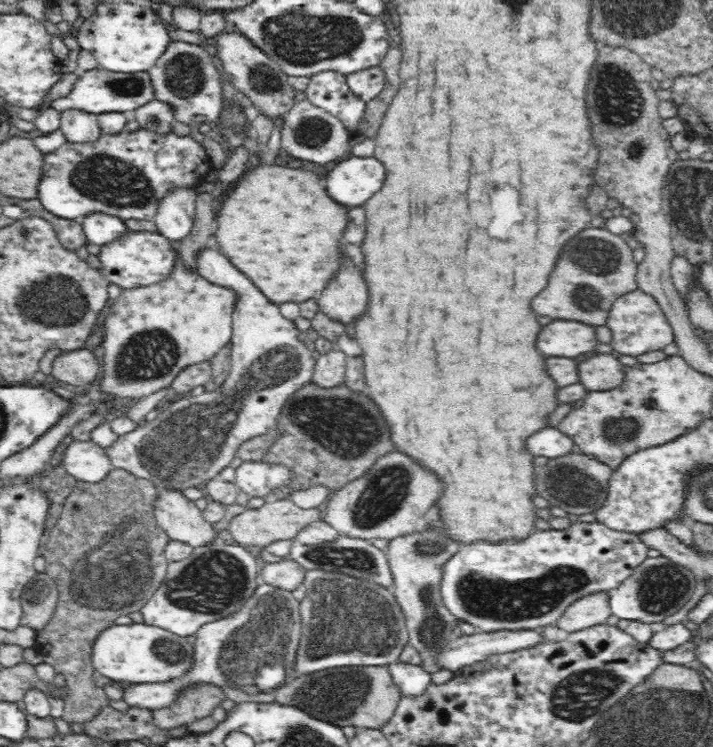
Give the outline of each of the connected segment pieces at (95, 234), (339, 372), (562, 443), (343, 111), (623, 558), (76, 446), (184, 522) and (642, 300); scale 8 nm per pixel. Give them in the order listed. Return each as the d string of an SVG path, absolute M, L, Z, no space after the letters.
M94 213L80 220L84 234L89 242L98 246L110 245L124 236L129 228L118 217Z
M337 347L320 355L315 359L311 382L322 388L332 388L344 383L347 359L348 356Z
M548 426L536 434L532 434L532 442L528 442L527 450L536 456L546 458L558 458L572 452L575 442L566 434L556 429L556 426Z
M321 71L309 77L306 97L312 105L332 115L351 134L357 134L367 103L352 93L344 74Z
M577 521L564 530L536 531L522 543L507 540L494 546L462 546L452 560L443 567L441 595L448 611L460 620L482 628L484 632L496 630L541 630L555 625L558 618L579 599L594 592L608 592L632 577L634 570L647 559L646 543L636 533L620 532L597 522Z
M73 439L64 450L61 464L68 474L84 482L100 482L113 469L107 450L92 440Z
M168 489L158 493L153 516L170 540L184 542L193 549L210 546L218 540L215 524L207 522L200 508L182 491Z
M638 288L631 293L623 294L613 302L605 325L612 332L613 350L624 356L640 356L652 350L662 350L668 344L675 343L672 327L657 300Z

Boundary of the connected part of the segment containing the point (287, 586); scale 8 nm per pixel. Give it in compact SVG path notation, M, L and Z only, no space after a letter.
M288 558L282 562L266 564L260 572L260 581L279 590L292 592L302 587L306 570L298 563Z

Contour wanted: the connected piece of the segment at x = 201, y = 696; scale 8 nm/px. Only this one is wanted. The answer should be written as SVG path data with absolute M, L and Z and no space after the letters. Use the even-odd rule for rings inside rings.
M212 685L187 690L177 698L172 708L152 711L154 724L164 730L183 724L188 726L191 722L210 717L212 711L228 696L229 691Z

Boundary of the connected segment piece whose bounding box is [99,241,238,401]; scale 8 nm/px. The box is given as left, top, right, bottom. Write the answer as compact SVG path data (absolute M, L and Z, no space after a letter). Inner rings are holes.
M173 241L175 251L178 255L174 266L174 270L177 271L176 273L173 270L171 276L166 277L163 281L158 282L158 284L148 285L146 288L138 287L135 289L123 289L122 294L110 303L108 310L102 317L99 329L101 329L104 334L104 340L102 340L101 343L104 354L102 354L102 373L99 377L100 390L106 394L116 396L118 401L125 398L128 398L129 400L140 400L140 398L146 398L151 394L154 394L154 392L162 390L162 388L168 388L168 386L171 386L175 376L180 374L180 370L184 370L184 367L192 366L192 364L196 364L196 362L206 362L206 360L211 360L211 358L214 358L214 356L219 353L219 350L222 347L231 343L233 336L233 314L238 302L238 294L231 288L211 283L203 276L200 276L199 271L192 271L192 269L185 270L184 263L182 263L182 259L179 258L178 244L179 241Z

